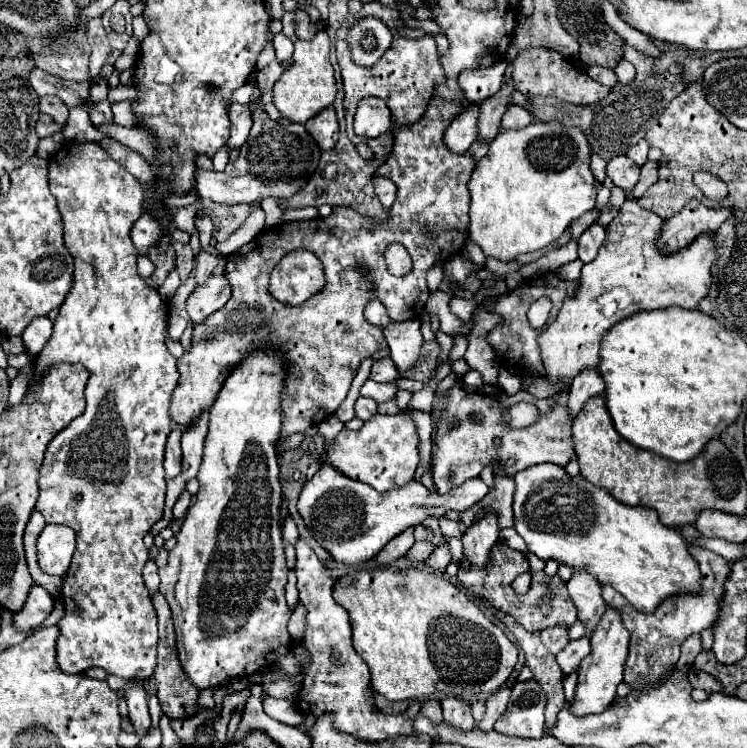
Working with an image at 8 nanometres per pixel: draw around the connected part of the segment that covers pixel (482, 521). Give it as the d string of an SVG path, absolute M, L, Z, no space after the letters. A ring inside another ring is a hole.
M485 512L463 534L463 552L471 564L487 564L491 546L499 538L499 518L495 512Z

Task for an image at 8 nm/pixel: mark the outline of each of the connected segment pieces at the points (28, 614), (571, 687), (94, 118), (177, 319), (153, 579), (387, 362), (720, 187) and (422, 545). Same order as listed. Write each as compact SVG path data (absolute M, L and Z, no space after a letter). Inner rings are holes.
M33 586L31 594L27 598L27 604L23 610L15 614L15 626L21 628L21 632L29 632L31 628L43 624L43 620L51 614L53 610L53 598L43 586Z
M577 672L569 674L569 676L563 680L563 690L565 690L565 700L567 700L567 704L573 702L571 698L575 698L575 686L577 686Z
M103 100L101 104L91 106L89 116L91 116L91 122L93 122L95 126L101 126L101 124L109 124L109 122L113 122L113 112L111 112L111 106L109 106L107 100Z
M173 312L171 318L169 318L169 328L167 328L169 338L171 338L171 340L179 340L181 334L185 332L185 328L187 328L187 320L181 318L177 312Z
M147 560L145 568L143 568L143 580L151 594L155 594L159 590L159 574L157 574L157 566L153 560Z
M381 358L373 362L369 378L375 382L383 382L383 384L397 384L397 376L399 376L399 370L395 362L391 358Z
M697 172L695 174L695 184L707 198L721 200L721 198L727 196L727 186L723 182L719 182L715 176L709 176L707 172Z
M415 542L413 548L407 552L407 556L411 560L427 560L433 550L435 550L435 544L433 542Z

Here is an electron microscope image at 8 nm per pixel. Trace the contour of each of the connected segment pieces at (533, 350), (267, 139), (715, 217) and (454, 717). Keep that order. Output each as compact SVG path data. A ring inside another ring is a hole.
M547 272L543 276L537 276L537 278L529 278L521 288L509 292L507 296L499 296L499 302L491 308L491 312L501 312L501 316L505 318L505 324L501 328L495 328L489 332L487 340L493 348L493 352L505 362L505 364L511 364L515 366L517 370L531 370L531 374L537 374L537 376L547 376L545 374L545 368L543 368L543 360L541 360L541 354L539 354L539 344L537 344L537 336L541 334L541 330L533 330L527 322L527 310L529 306L541 298L541 296L547 296L551 302L553 302L553 308L551 308L551 320L555 320L559 308L563 306L563 300L567 298L573 298L577 294L577 288L579 288L579 282L569 282L569 280L563 280L559 278L557 274L553 272Z
M261 100L249 104L253 112L253 126L238 158L221 171L195 170L195 190L199 196L219 204L259 204L263 198L289 198L309 176L317 170L321 150L311 140L303 124L279 124L271 120L261 106ZM303 150L303 152L301 152Z
M689 202L679 214L665 220L663 238L659 238L659 248L663 248L663 252L675 252L695 240L695 236L703 232L715 232L731 216L731 212L731 208L715 210L707 208L701 202Z
M447 696L441 700L441 708L443 708L443 718L447 722L451 722L451 726L457 726L461 730L471 730L475 726L469 702L465 702L461 698Z

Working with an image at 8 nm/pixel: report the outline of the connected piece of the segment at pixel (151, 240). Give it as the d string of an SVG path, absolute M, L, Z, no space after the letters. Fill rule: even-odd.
M145 212L133 226L131 230L131 240L133 240L133 246L137 248L137 254L141 256L147 256L147 250L151 246L155 246L161 238L163 238L163 228L159 226L159 222L155 218L151 218L149 212Z

